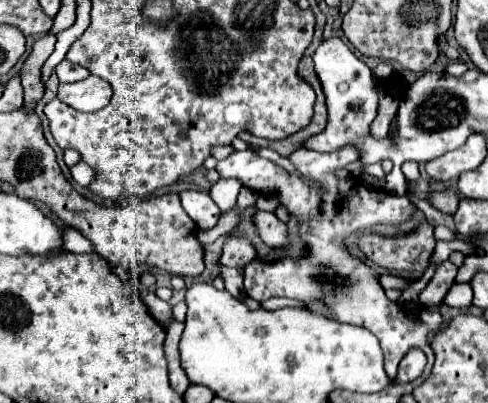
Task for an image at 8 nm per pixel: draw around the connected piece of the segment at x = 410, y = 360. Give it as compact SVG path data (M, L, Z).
M412 348L399 364L395 384L402 384L416 379L422 374L426 365L426 356L418 348Z

